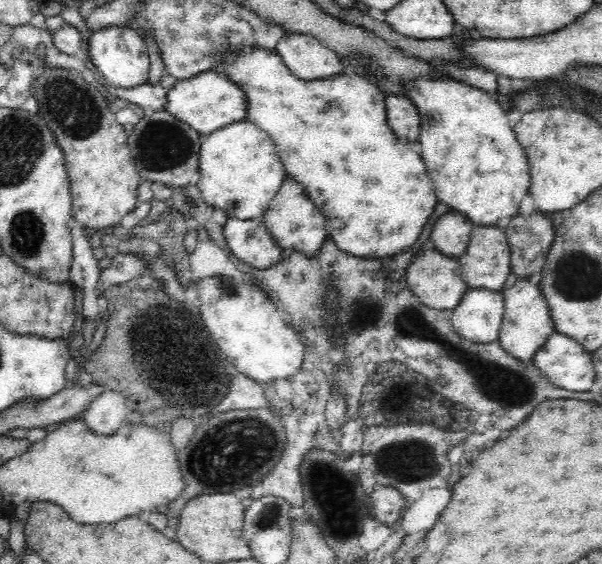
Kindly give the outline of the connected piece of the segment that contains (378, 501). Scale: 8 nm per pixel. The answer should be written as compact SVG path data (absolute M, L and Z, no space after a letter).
M384 487L382 491L372 493L372 509L374 509L374 520L391 527L399 523L405 510L406 500L394 487Z

